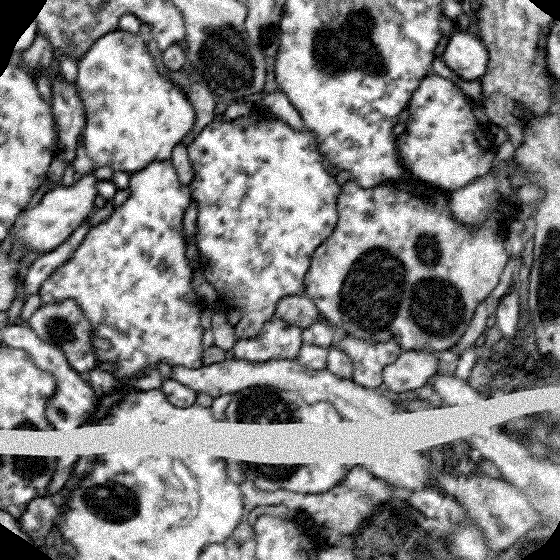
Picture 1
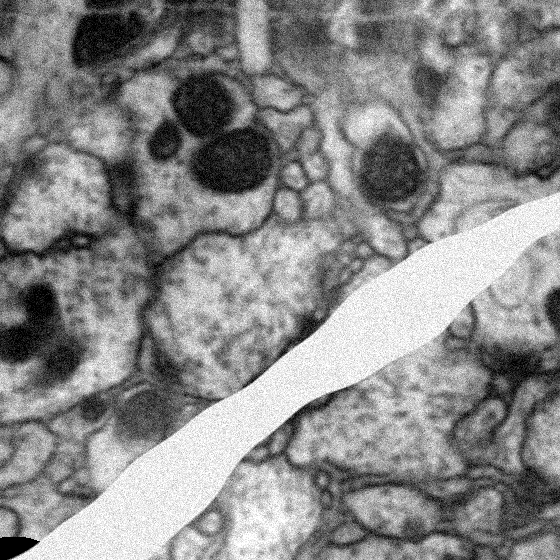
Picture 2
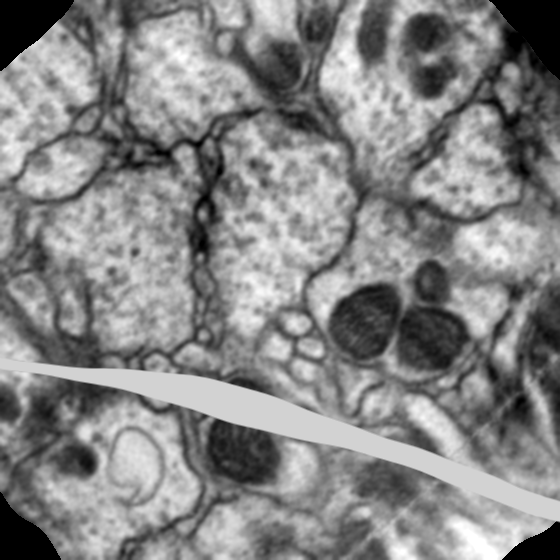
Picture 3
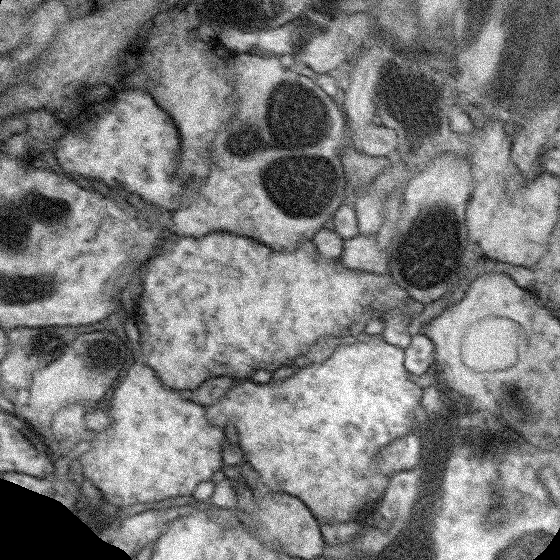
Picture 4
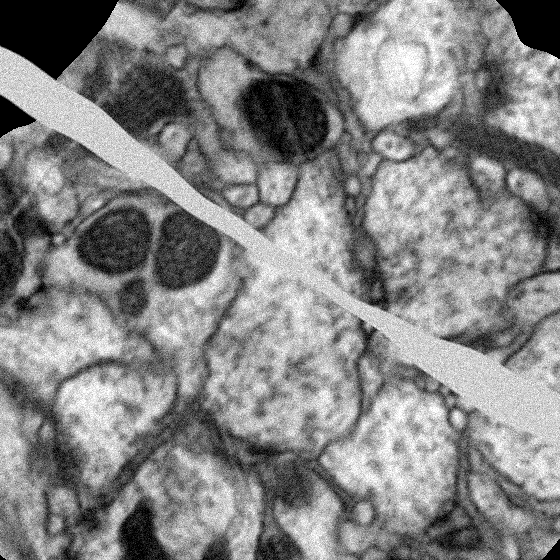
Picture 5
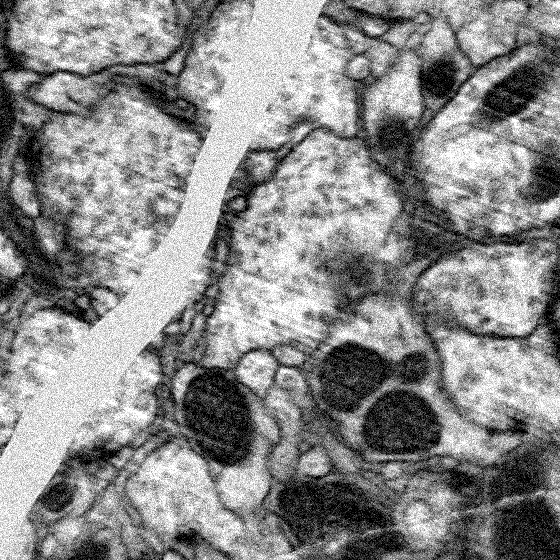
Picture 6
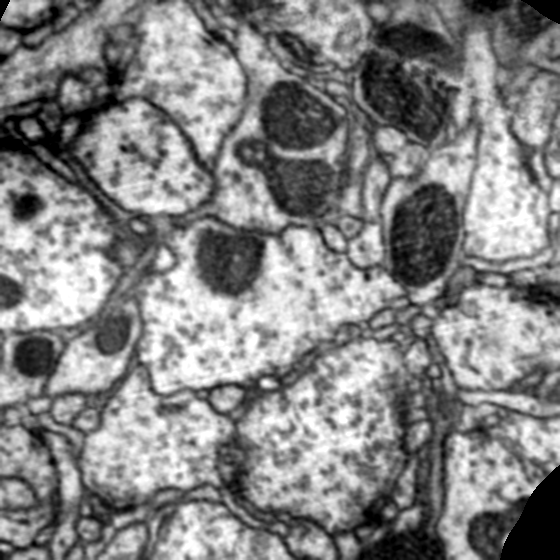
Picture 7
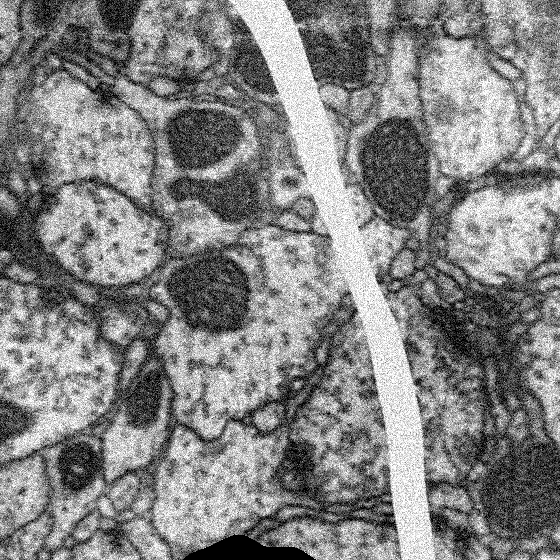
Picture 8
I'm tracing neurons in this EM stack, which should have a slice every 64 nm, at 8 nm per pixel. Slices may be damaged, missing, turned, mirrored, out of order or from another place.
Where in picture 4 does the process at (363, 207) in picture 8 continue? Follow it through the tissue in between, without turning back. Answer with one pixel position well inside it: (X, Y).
(363, 253)

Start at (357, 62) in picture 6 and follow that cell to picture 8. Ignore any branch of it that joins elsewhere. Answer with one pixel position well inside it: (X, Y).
(146, 499)

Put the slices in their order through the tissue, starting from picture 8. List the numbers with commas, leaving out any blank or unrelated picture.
8, 7, 6, 5, 4, 3, 2, 1

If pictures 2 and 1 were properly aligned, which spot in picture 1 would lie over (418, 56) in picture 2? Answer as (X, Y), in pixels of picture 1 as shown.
(353, 546)

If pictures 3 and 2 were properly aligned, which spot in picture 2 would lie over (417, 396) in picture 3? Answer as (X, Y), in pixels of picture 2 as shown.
(249, 74)

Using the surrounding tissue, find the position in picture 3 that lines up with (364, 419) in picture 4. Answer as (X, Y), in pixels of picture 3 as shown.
(122, 294)

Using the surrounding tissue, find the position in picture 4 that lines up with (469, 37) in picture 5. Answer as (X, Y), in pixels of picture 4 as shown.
(534, 403)

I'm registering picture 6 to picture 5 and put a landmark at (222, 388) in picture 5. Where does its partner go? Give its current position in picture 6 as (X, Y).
(385, 245)

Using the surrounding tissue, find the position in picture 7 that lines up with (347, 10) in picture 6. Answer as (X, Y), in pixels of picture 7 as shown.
(63, 472)

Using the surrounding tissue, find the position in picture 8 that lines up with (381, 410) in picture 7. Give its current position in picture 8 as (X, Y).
(443, 347)

